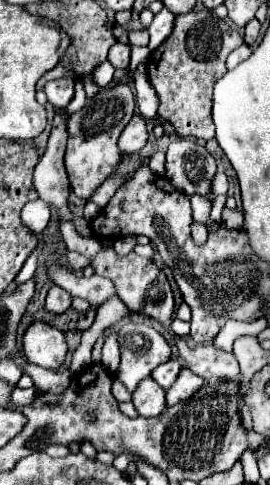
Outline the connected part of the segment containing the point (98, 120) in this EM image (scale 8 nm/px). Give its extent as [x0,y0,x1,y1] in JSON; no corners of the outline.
[66,85,134,201]

